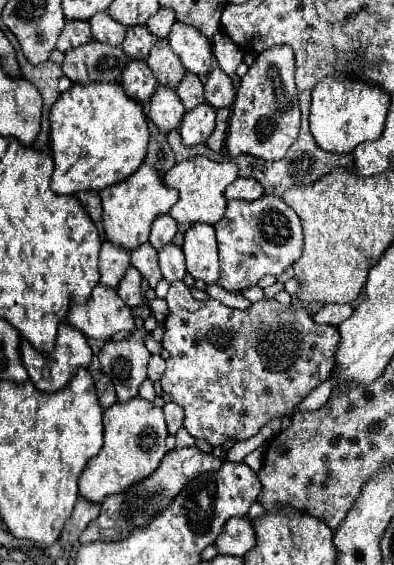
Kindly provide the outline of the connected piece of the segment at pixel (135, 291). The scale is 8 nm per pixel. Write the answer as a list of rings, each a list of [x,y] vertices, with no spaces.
[[[131,266],[131,268],[127,270],[127,274],[123,276],[123,280],[119,282],[119,286],[117,286],[117,294],[119,294],[119,296],[123,298],[123,302],[125,302],[127,306],[131,306],[131,308],[141,306],[141,304],[145,302],[143,292],[141,292],[141,280],[143,280],[141,272]]]

